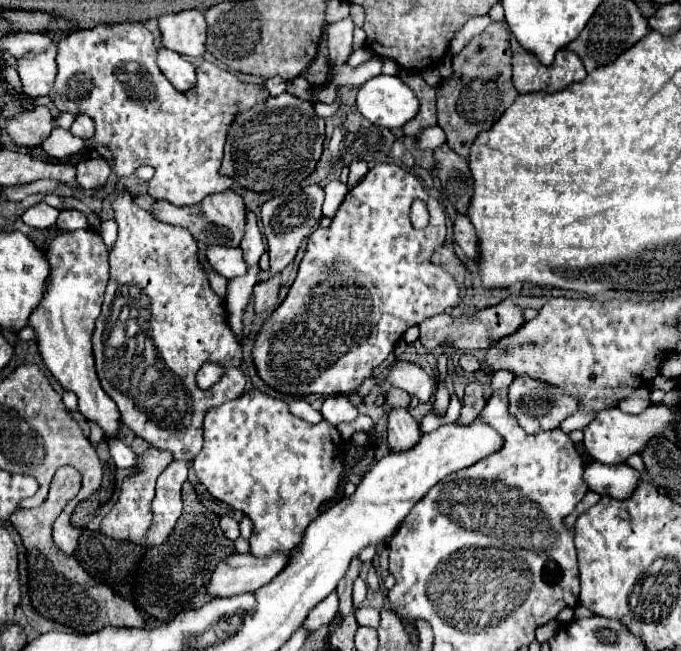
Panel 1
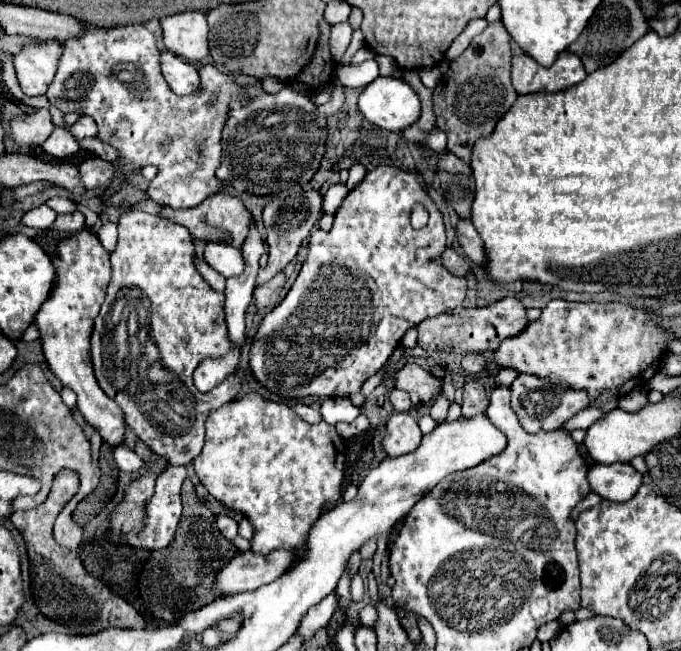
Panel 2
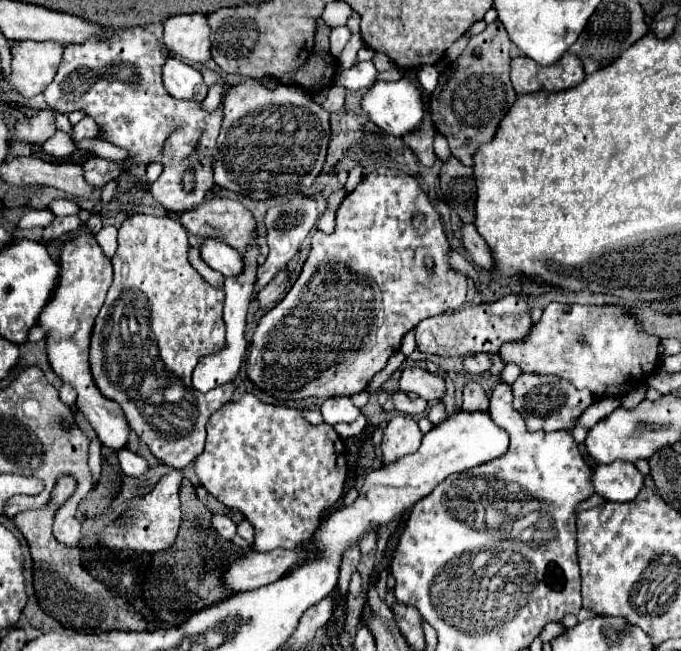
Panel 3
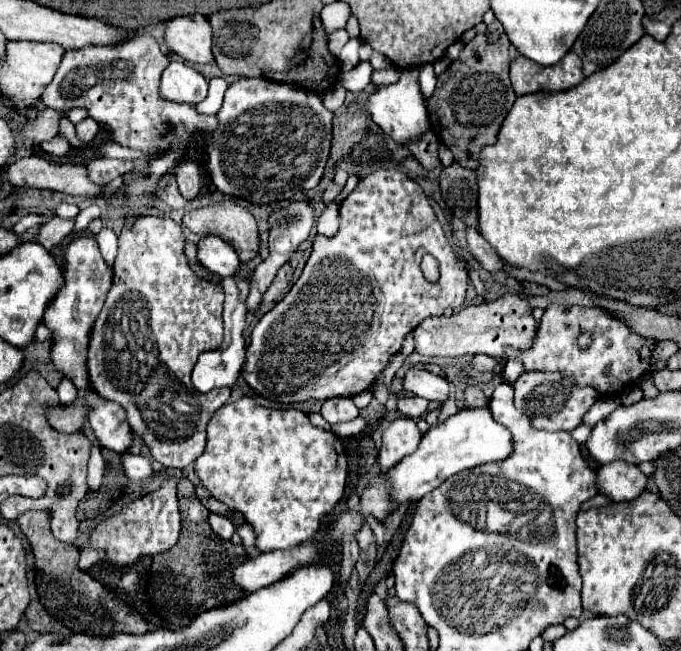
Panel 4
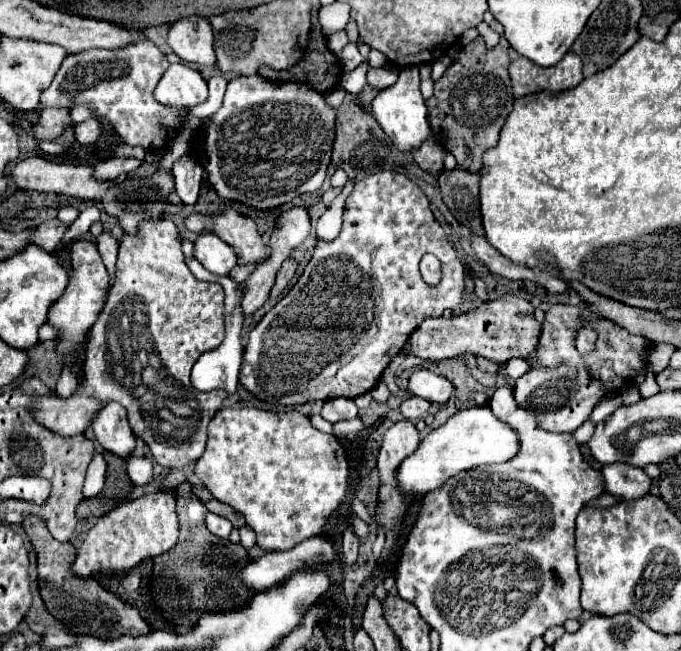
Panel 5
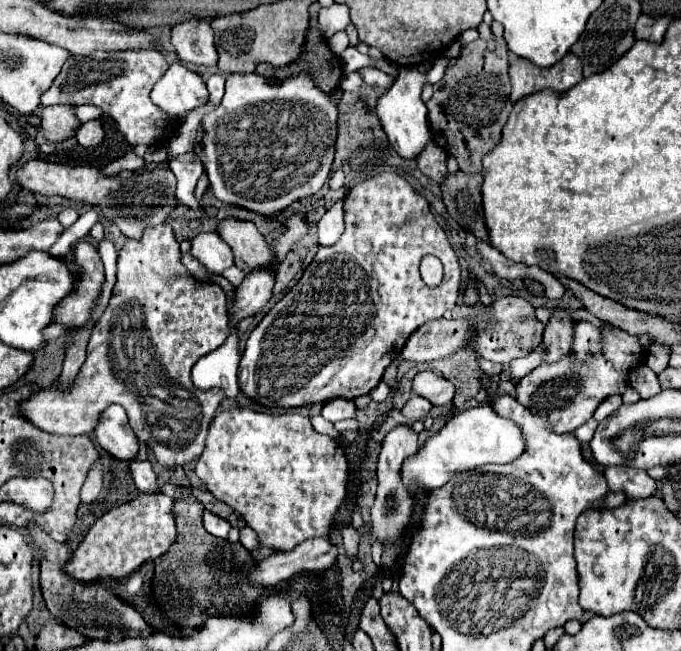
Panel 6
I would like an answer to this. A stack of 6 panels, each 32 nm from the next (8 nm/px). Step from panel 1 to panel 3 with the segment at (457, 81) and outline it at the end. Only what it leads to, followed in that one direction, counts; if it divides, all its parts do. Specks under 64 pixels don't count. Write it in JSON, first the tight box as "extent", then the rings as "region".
{"extent":[430,20,516,166],"region":[[[496,20],[482,34],[470,38],[466,50],[438,78],[438,86],[430,96],[430,112],[434,130],[448,140],[452,156],[472,166],[472,158],[482,142],[490,142],[498,124],[512,108],[516,92],[510,84],[510,40],[504,26]]]}

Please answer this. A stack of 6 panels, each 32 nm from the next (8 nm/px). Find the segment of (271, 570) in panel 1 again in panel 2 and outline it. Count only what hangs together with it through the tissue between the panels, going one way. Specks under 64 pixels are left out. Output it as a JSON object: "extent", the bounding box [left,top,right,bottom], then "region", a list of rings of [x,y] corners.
{"extent":[214,550,296,594],"region":[[[274,550],[268,556],[242,552],[218,572],[214,586],[224,594],[256,590],[268,582],[274,582],[276,576],[282,576],[282,572],[286,572],[296,558],[296,552],[290,550]]]}

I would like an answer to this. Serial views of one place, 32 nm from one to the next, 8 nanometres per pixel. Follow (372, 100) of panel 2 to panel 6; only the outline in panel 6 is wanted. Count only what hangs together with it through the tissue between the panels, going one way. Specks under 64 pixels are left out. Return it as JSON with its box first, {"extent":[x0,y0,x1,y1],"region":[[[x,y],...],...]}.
{"extent":[376,58,448,160],"region":[[[440,58],[440,66],[432,66],[426,74],[422,74],[416,66],[408,66],[400,70],[400,76],[396,78],[396,82],[392,84],[392,88],[378,100],[376,106],[376,114],[382,122],[384,132],[388,134],[388,140],[392,144],[392,148],[398,152],[398,156],[402,156],[404,160],[414,160],[424,146],[430,142],[430,128],[428,128],[428,116],[426,116],[426,106],[420,100],[422,88],[424,84],[436,84],[444,70],[448,66],[448,60]]]}

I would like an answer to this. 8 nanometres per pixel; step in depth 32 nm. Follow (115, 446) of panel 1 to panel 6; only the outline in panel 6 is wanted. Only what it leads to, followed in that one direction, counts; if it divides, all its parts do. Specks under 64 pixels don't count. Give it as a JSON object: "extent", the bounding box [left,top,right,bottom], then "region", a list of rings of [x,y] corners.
{"extent":[130,460,160,494],"region":[[[132,460],[130,462],[130,472],[132,472],[132,478],[134,478],[140,492],[146,492],[146,494],[158,494],[160,492],[158,480],[156,480],[156,474],[154,474],[150,462]]]}

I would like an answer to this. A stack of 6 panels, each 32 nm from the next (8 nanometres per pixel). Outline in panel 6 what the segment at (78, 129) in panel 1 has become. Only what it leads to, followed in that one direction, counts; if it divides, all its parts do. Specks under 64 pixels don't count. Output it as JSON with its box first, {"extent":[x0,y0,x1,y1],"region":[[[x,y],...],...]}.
{"extent":[76,120,104,146],"region":[[[92,120],[92,122],[86,122],[80,126],[80,132],[76,134],[80,146],[100,146],[104,142],[104,128],[100,124],[100,120]]]}

